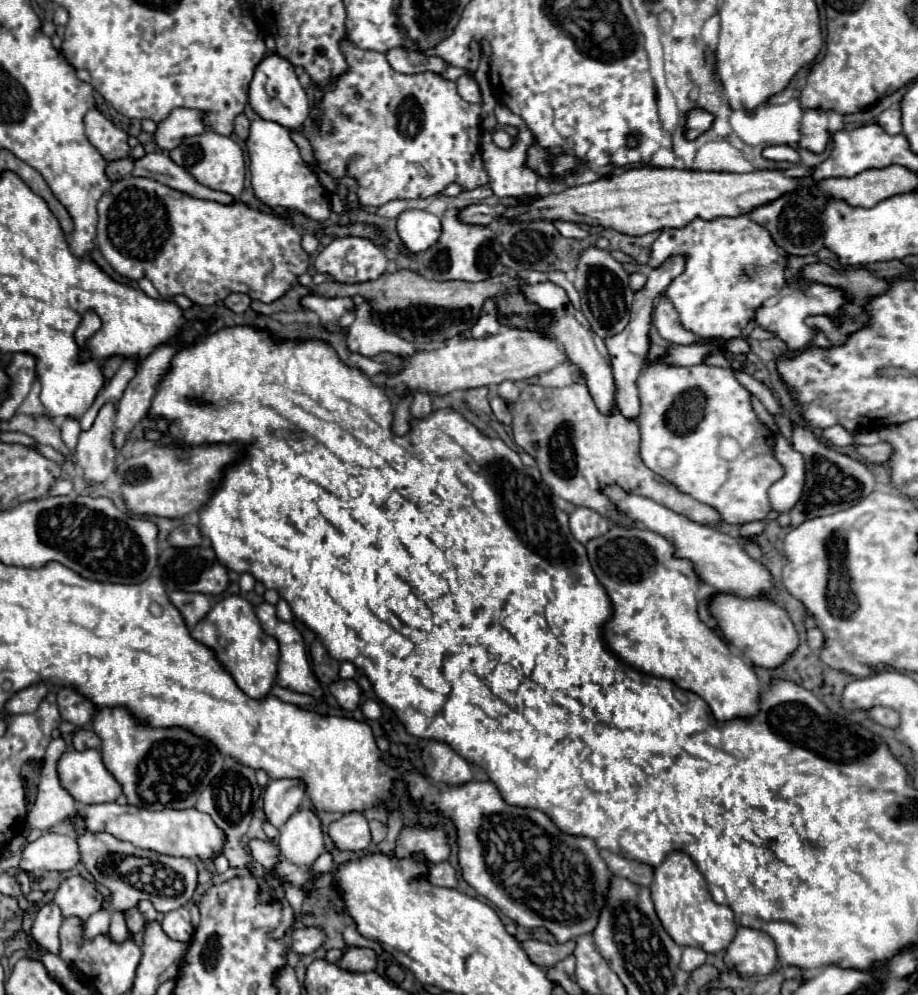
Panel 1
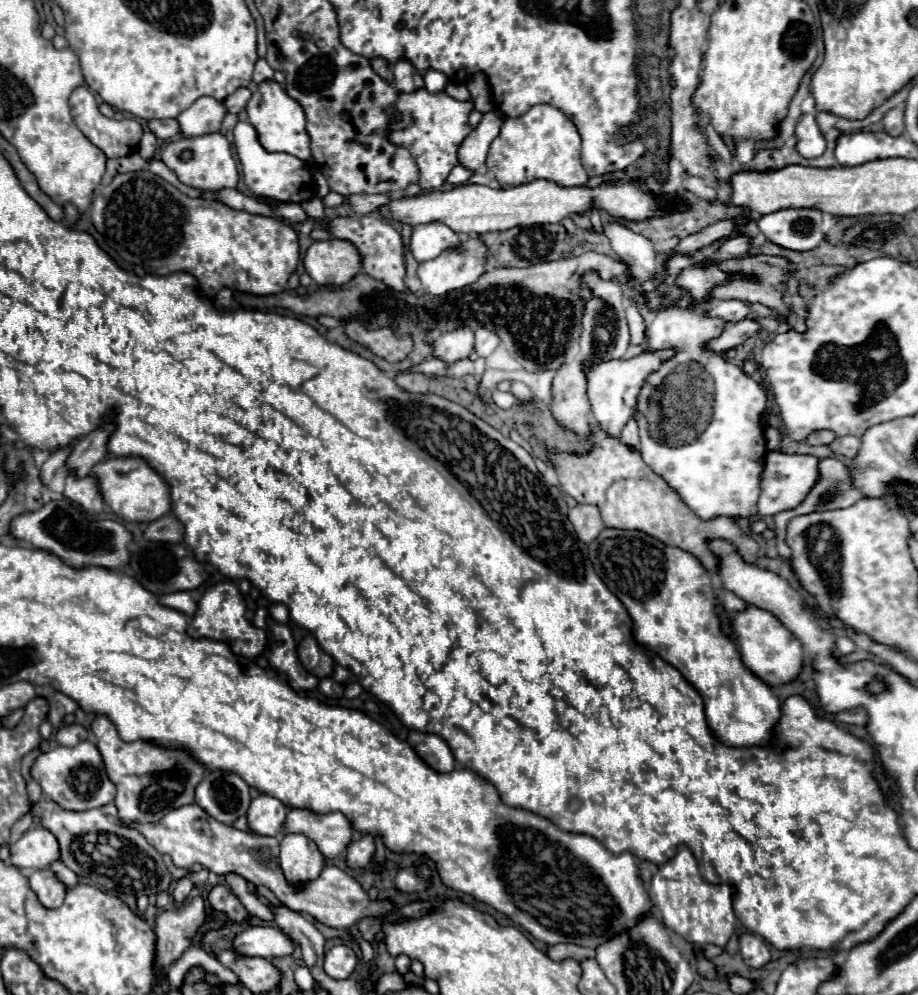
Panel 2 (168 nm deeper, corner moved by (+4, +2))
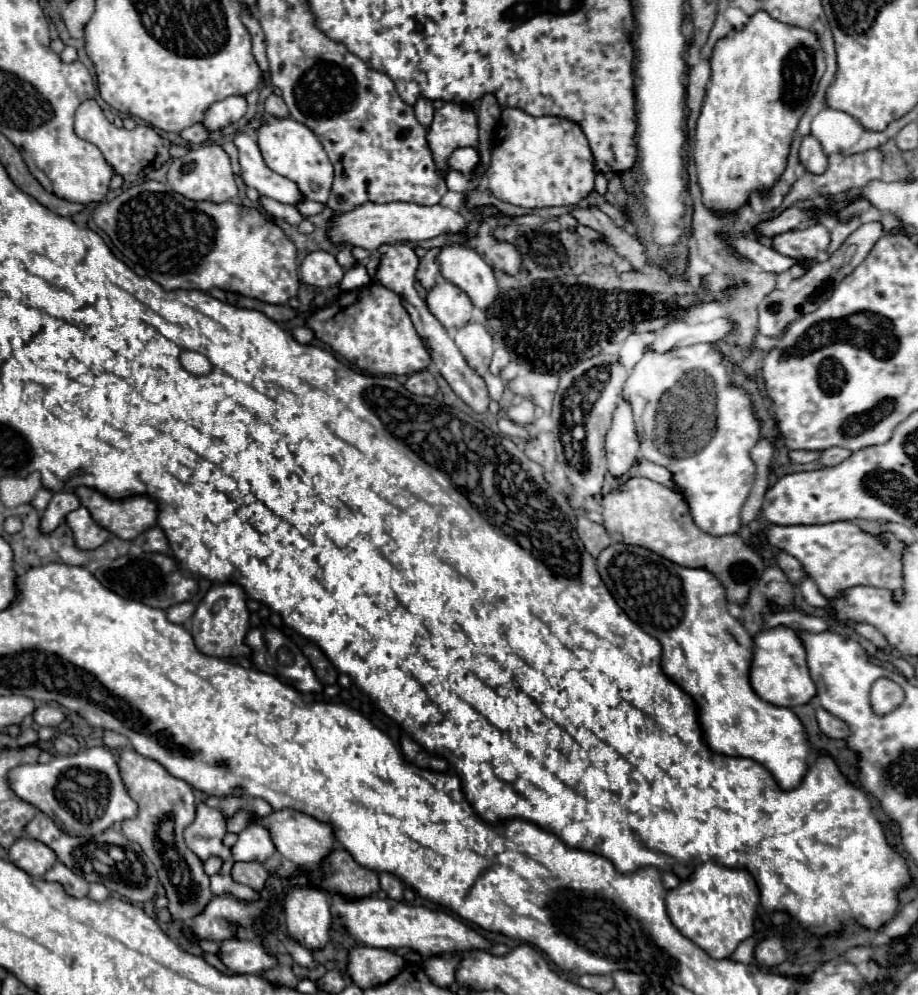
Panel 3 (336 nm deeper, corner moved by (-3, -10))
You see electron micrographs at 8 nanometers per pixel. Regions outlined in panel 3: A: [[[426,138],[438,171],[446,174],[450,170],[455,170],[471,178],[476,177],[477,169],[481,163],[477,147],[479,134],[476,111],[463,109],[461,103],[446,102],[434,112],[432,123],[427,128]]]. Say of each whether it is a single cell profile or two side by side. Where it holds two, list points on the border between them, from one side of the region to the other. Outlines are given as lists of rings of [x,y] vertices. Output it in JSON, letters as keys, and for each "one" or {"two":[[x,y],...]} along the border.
{"A":{"two":[[476,147],[469,145],[457,148],[448,159],[449,170]]}}

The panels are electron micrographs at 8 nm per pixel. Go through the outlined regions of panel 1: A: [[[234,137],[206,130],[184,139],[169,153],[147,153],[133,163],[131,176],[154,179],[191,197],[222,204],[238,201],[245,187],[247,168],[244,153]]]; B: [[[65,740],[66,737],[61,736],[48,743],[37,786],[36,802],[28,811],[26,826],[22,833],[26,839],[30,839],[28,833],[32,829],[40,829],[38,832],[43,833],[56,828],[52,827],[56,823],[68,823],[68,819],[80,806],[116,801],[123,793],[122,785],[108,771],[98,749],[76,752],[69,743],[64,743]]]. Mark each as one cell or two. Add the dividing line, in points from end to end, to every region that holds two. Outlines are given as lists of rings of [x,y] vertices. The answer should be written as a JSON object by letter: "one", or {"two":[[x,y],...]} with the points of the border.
{"A":{"two":[[168,153],[177,164],[183,166],[201,184],[213,190],[227,192],[235,200]]},"B":{"two":[[71,748],[57,761],[57,772],[60,783],[80,805]]}}

